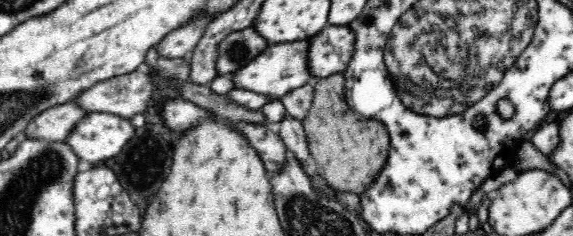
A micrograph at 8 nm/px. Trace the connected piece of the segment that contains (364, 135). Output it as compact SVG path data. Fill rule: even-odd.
M334 73L315 79L314 101L302 119L308 149L315 159L316 171L335 191L357 193L372 184L389 157L390 139L385 124L350 109L345 100L345 76Z

